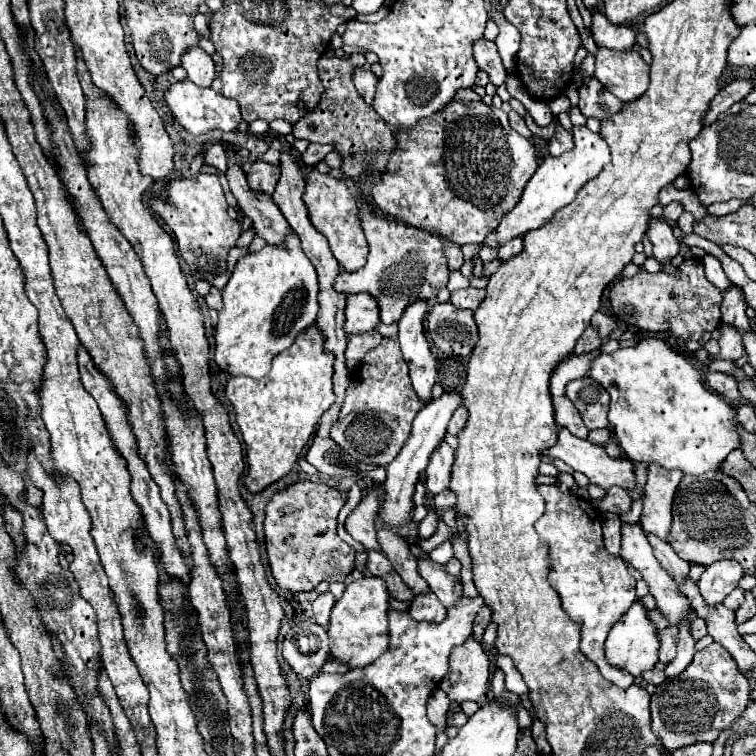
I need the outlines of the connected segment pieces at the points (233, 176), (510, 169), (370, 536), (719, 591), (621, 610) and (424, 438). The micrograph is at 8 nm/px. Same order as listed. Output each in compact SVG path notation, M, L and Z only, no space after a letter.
M222 142L226 154L228 154L228 170L226 170L226 178L230 184L230 190L234 194L234 198L238 200L238 204L242 206L244 214L252 220L252 226L256 230L256 236L264 238L266 244L284 244L286 236L292 232L288 220L282 216L280 208L274 204L272 196L264 196L264 200L260 200L260 194L254 194L248 188L246 182L246 174L244 170L238 166L238 156L232 150L232 146L228 142Z
M456 100L412 128L396 128L392 132L396 148L380 182L372 186L376 208L458 246L484 242L502 216L518 204L538 162L534 146L510 128L506 114L498 110L496 116L488 106L488 116L480 116L480 110L476 104Z
M374 483L371 491L350 512L346 518L348 534L358 540L366 550L382 552L376 538L375 518L378 512L378 486Z
M736 560L714 562L704 570L704 574L698 580L700 594L708 604L722 602L738 586L738 580L742 576L744 576L744 570Z
M540 486L538 490L546 500L546 512L536 522L536 532L540 540L548 544L550 550L552 562L550 584L560 594L564 612L582 626L580 650L588 660L592 660L598 666L600 674L608 682L620 688L628 688L634 684L634 680L628 676L628 672L624 674L606 662L604 642L610 628L634 604L636 580L628 574L624 560L620 560L620 556L608 554L608 550L604 548L602 520L588 500L582 500L574 494L564 494L560 492L558 486Z
M444 392L438 400L432 400L432 404L424 406L418 416L414 418L414 424L412 424L412 432L406 440L406 444L402 446L400 454L386 466L386 472L388 472L388 478L384 482L384 490L386 490L386 496L384 496L384 502L380 506L380 520L388 526L402 526L410 520L410 512L412 512L412 494L414 494L414 488L416 488L416 482L420 478L420 472L424 472L426 464L428 464L428 456L432 456L432 450L436 448L436 444L440 444L442 436L446 434L446 426L454 414L454 410L462 406L462 394L460 392Z

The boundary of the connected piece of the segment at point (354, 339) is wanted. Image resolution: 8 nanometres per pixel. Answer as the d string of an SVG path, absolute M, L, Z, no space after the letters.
M378 330L372 332L362 332L362 334L352 334L348 336L348 348L346 348L346 358L360 362L368 350L376 348L376 344L380 344L382 336Z

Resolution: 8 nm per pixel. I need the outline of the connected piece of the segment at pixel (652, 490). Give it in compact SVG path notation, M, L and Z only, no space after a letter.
M648 464L646 496L642 500L644 512L640 518L644 532L652 532L666 540L672 524L672 502L682 476L682 472L668 472L658 464Z

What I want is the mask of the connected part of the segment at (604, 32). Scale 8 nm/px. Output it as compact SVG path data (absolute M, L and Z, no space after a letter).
M594 12L592 14L590 30L592 30L594 42L598 46L602 46L602 48L628 52L634 46L636 32L630 26L616 26L616 24L612 24L602 12Z

